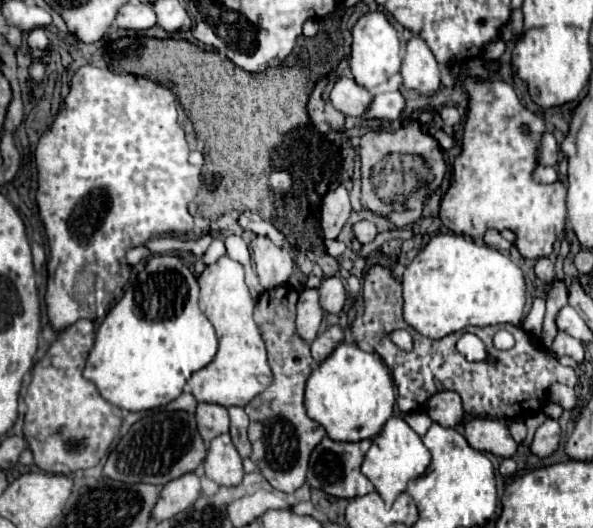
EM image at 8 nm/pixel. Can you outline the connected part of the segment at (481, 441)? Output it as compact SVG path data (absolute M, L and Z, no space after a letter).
M476 417L464 425L464 437L470 447L486 451L498 457L512 457L516 453L516 441L512 439L504 421Z

